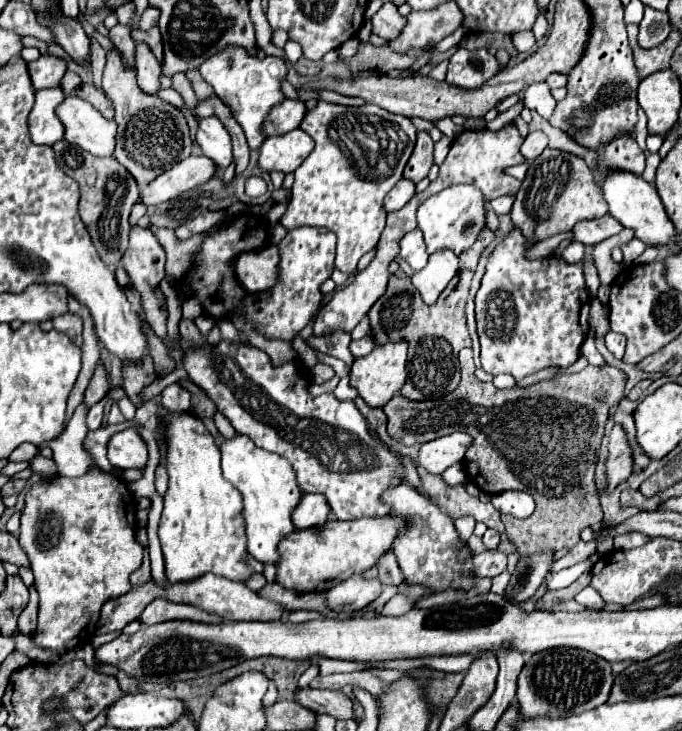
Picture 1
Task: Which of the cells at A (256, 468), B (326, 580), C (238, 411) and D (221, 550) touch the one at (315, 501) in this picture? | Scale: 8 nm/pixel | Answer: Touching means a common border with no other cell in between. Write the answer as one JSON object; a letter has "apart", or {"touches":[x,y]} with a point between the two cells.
{"A":{"touches":[292,512]},"B":{"touches":[315,527]},"C":{"touches":[324,497]},"D":"apart"}

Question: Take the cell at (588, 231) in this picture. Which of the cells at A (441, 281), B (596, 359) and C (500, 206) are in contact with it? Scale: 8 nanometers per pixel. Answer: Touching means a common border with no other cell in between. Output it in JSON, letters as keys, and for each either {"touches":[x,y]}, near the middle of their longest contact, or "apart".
{"A":"apart","B":"apart","C":"apart"}

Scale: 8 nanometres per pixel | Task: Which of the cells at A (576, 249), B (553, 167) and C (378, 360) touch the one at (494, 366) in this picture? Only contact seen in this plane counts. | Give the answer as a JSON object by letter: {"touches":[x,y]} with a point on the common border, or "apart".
{"A":{"touches":[570,261]},"B":{"touches":[523,234]},"C":"apart"}

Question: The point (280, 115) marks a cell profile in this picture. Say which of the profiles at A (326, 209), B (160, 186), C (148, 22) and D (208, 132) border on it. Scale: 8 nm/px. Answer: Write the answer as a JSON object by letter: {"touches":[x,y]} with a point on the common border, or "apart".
{"A":{"touches":[302,119]},"B":"apart","C":"apart","D":"apart"}

